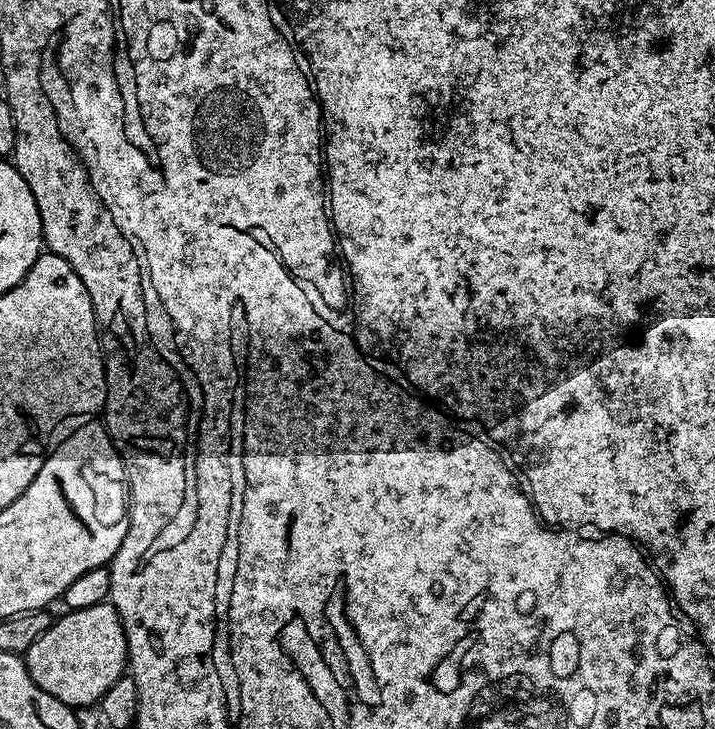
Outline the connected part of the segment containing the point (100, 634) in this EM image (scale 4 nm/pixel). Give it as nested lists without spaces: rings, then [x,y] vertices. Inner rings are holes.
[[[103,602],[84,609],[71,609],[64,612],[65,616],[57,615],[51,626],[30,646],[22,659],[28,667],[30,678],[46,694],[54,694],[58,702],[70,706],[73,710],[88,708],[91,704],[99,705],[104,695],[119,679],[126,674],[128,668],[128,643],[124,627],[120,621],[120,611],[111,602]]]

